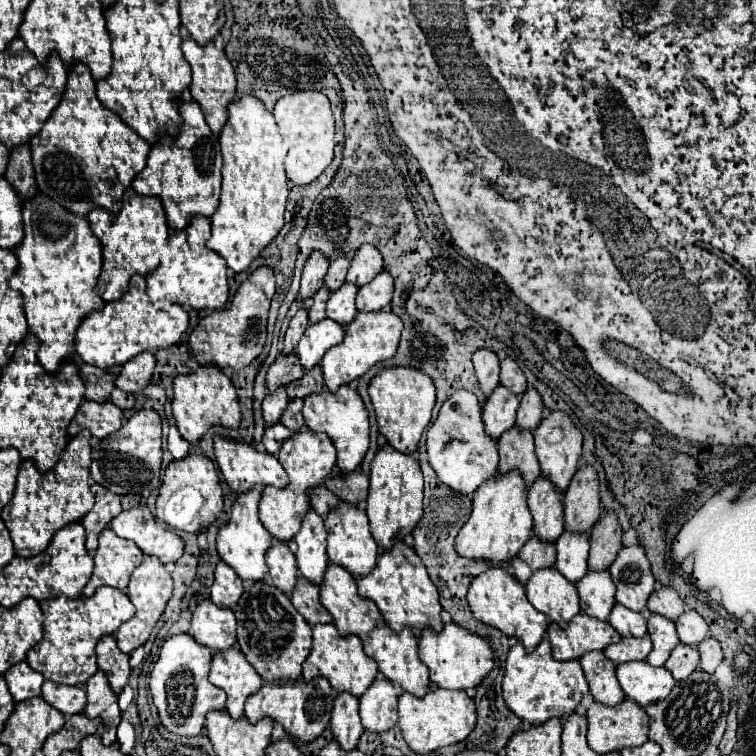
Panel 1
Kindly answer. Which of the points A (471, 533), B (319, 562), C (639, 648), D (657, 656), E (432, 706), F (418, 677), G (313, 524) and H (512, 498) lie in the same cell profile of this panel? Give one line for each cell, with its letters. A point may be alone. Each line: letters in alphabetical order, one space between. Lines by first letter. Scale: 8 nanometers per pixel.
A H
B G
C
D
E
F

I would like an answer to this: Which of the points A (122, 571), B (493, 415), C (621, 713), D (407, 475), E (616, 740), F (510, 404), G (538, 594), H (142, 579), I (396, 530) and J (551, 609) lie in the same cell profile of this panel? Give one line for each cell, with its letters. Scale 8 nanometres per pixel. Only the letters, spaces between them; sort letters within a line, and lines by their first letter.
A
B F
C E
D I
G J
H

